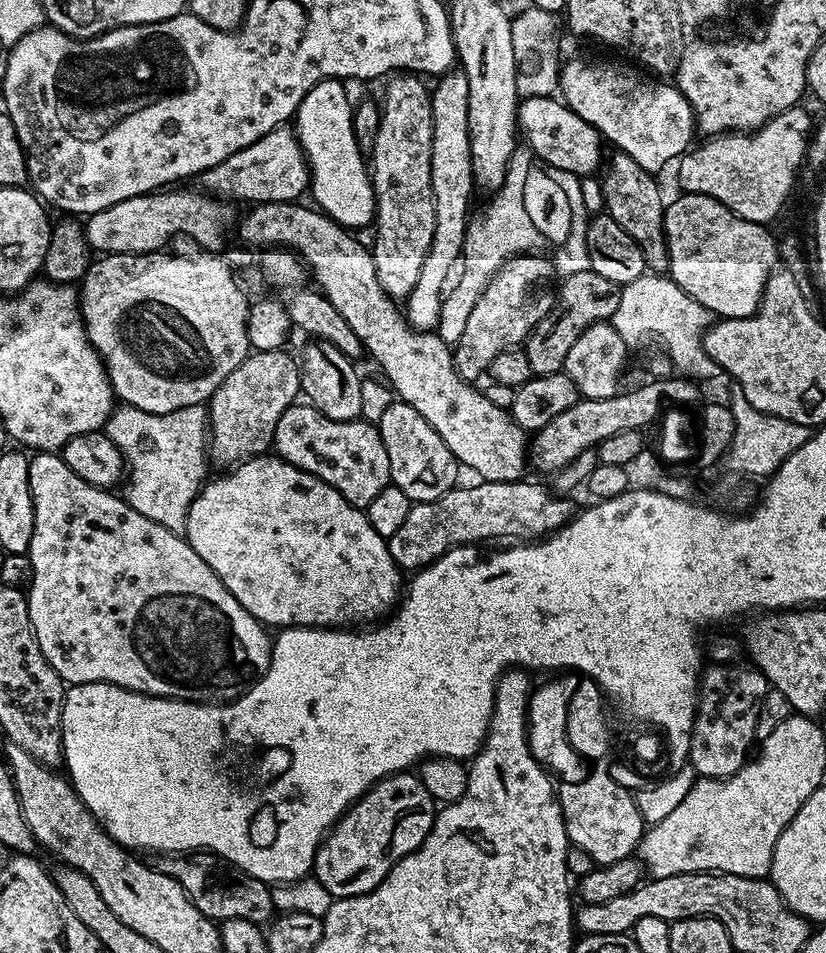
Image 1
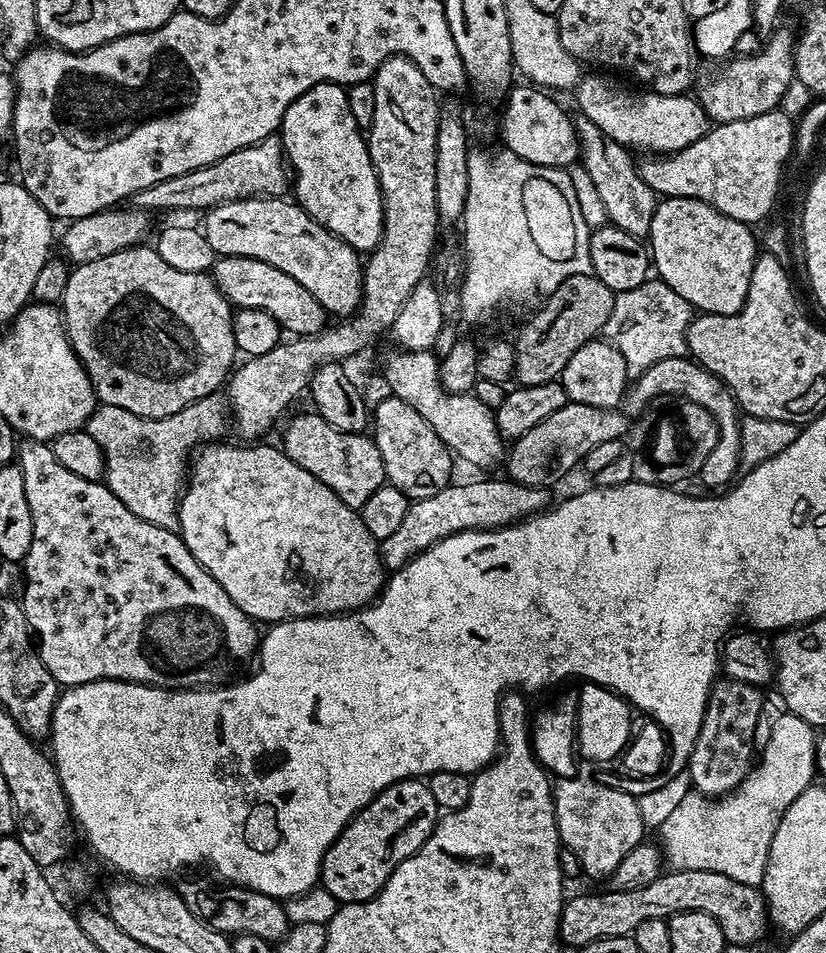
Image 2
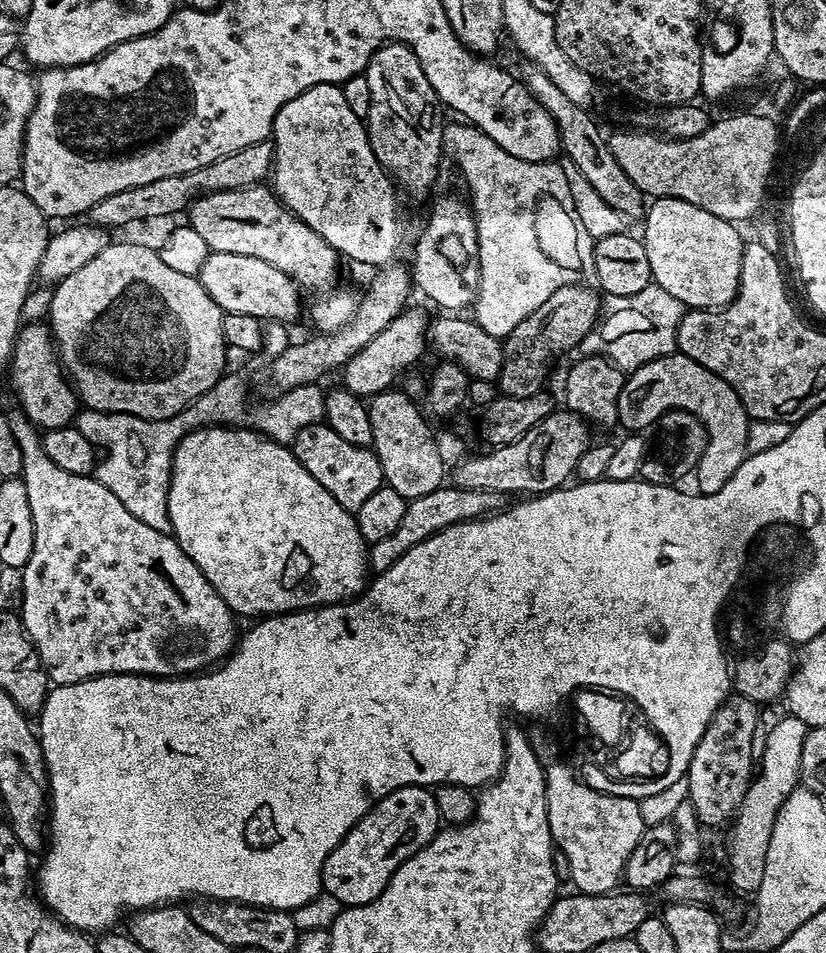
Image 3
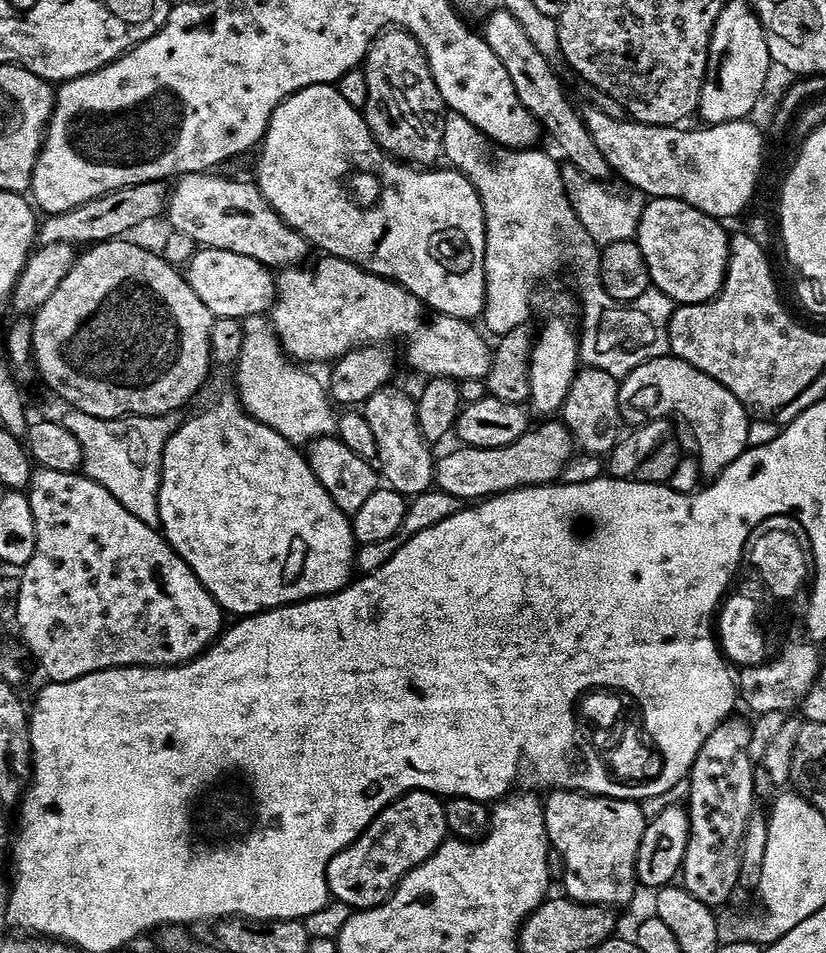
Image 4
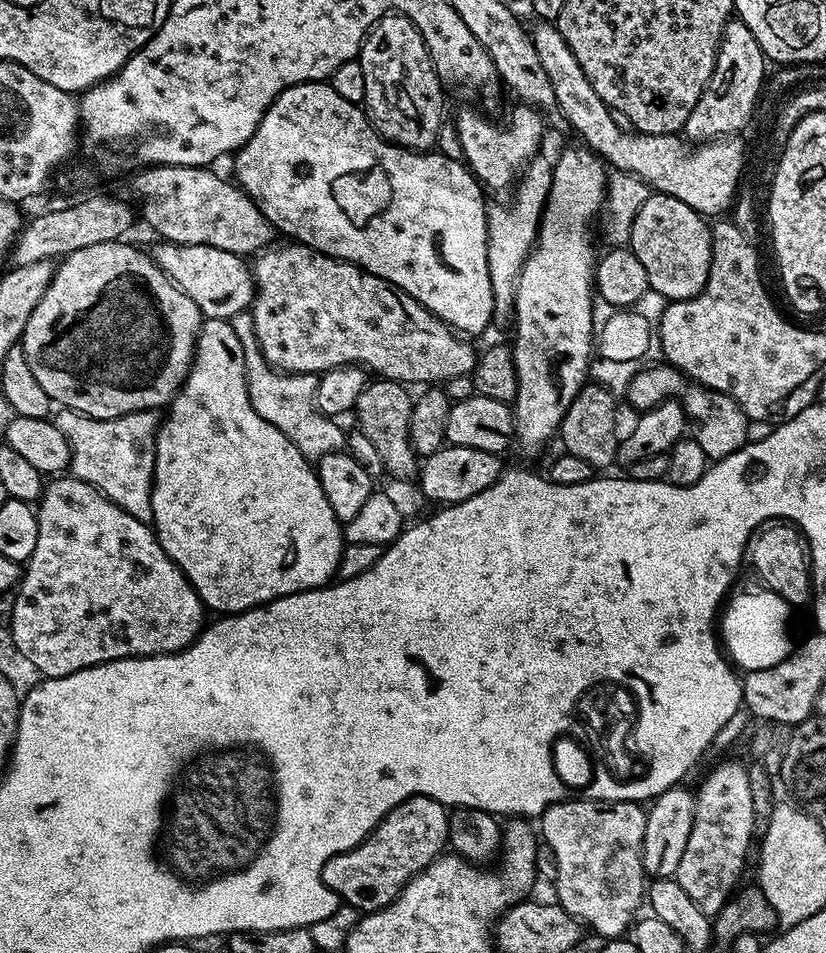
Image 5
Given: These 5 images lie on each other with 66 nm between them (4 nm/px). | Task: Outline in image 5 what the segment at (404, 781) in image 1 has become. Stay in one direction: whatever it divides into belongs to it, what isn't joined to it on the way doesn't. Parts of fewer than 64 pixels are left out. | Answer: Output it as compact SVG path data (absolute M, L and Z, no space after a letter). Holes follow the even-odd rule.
M411 796L408 800L403 800L378 822L375 830L361 844L354 846L349 852L330 857L324 864L321 880L343 903L352 904L361 913L378 912L387 908L423 868L433 864L436 857L445 851L448 844L448 813L449 809L445 805L428 796Z

